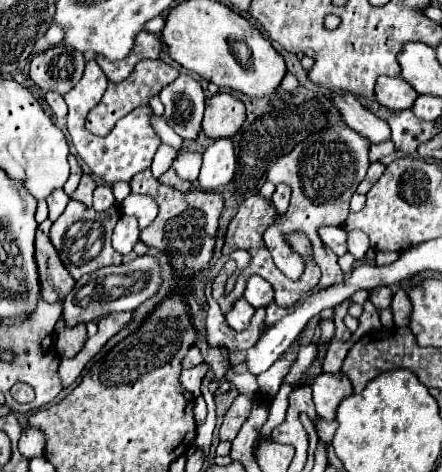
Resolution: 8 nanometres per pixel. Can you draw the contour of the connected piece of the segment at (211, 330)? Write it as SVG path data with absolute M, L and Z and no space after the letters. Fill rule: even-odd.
M207 277L207 285L205 285L205 295L207 295L207 301L209 301L209 311L207 311L207 341L213 347L225 345L225 347L229 347L229 351L251 349L253 343L257 343L257 339L259 339L259 329L261 329L261 323L265 319L265 311L257 311L253 315L253 323L251 323L249 329L245 329L241 333L233 331L231 327L227 327L225 315L221 313L217 301L211 295L211 283L213 283L213 277Z

